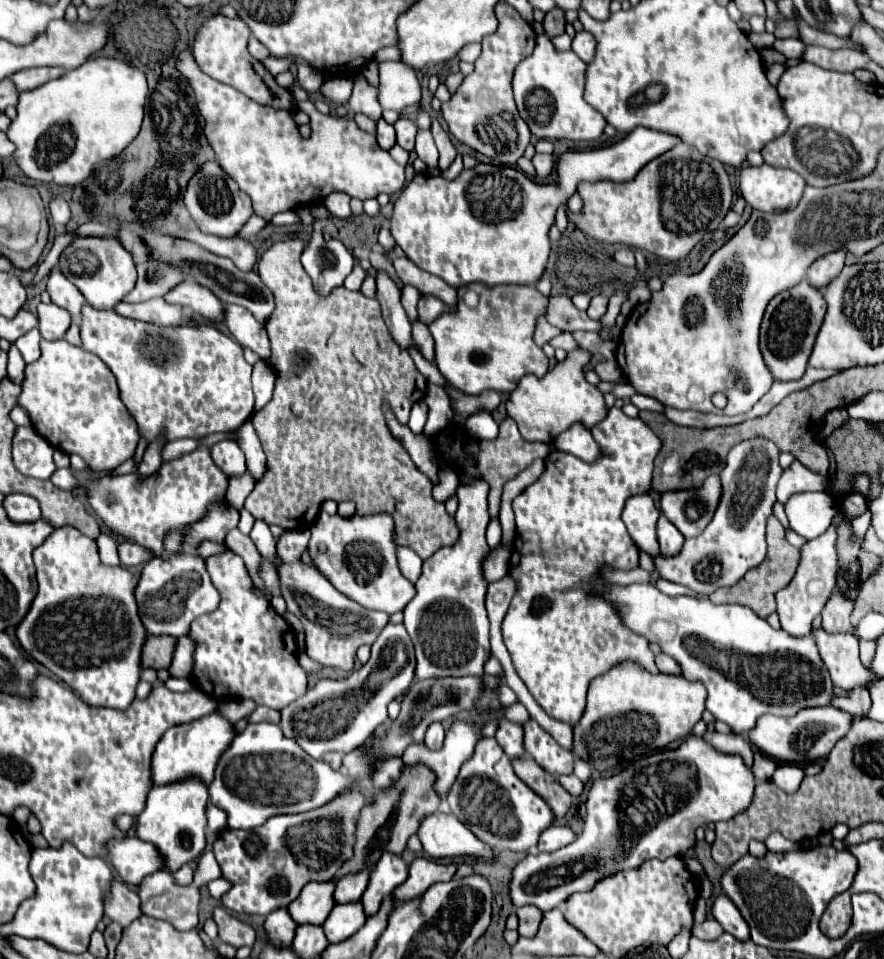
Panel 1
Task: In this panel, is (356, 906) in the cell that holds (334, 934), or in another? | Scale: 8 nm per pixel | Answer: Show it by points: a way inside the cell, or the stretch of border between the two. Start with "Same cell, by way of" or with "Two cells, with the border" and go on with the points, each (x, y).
Same cell, by way of (340, 917)

